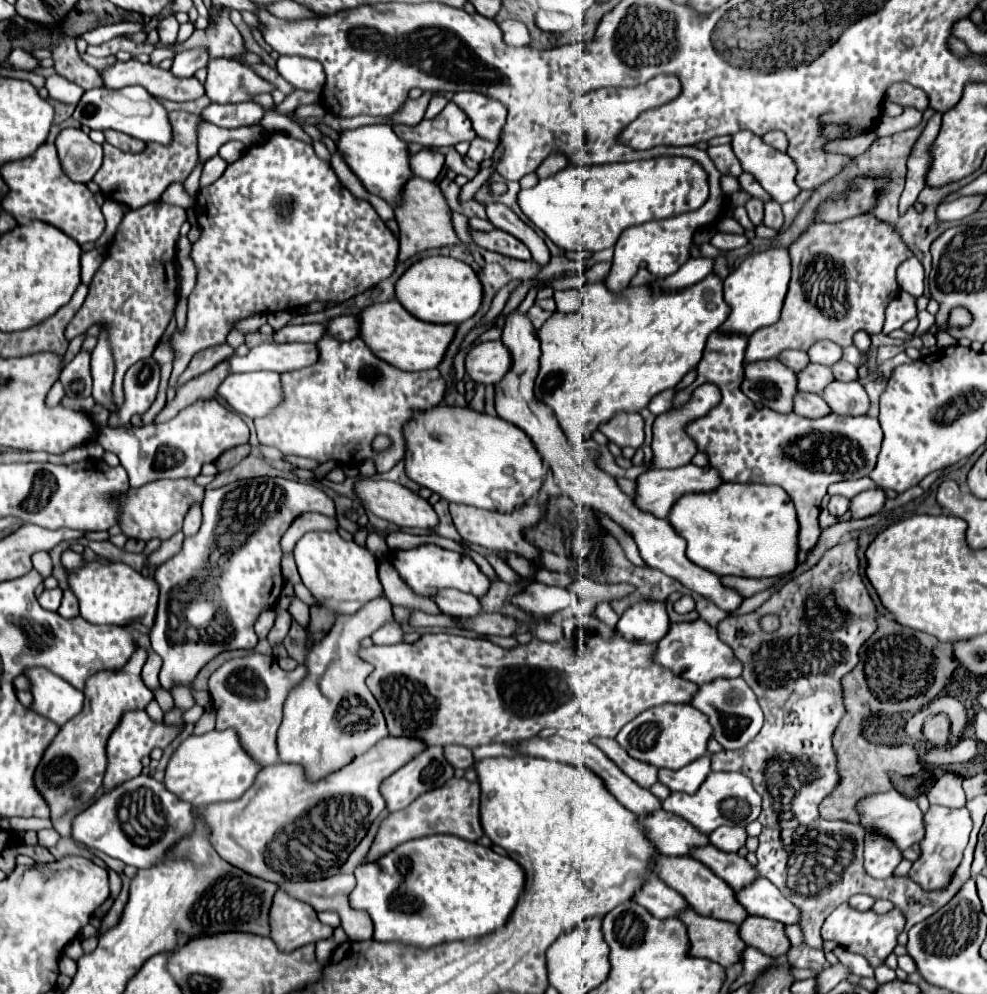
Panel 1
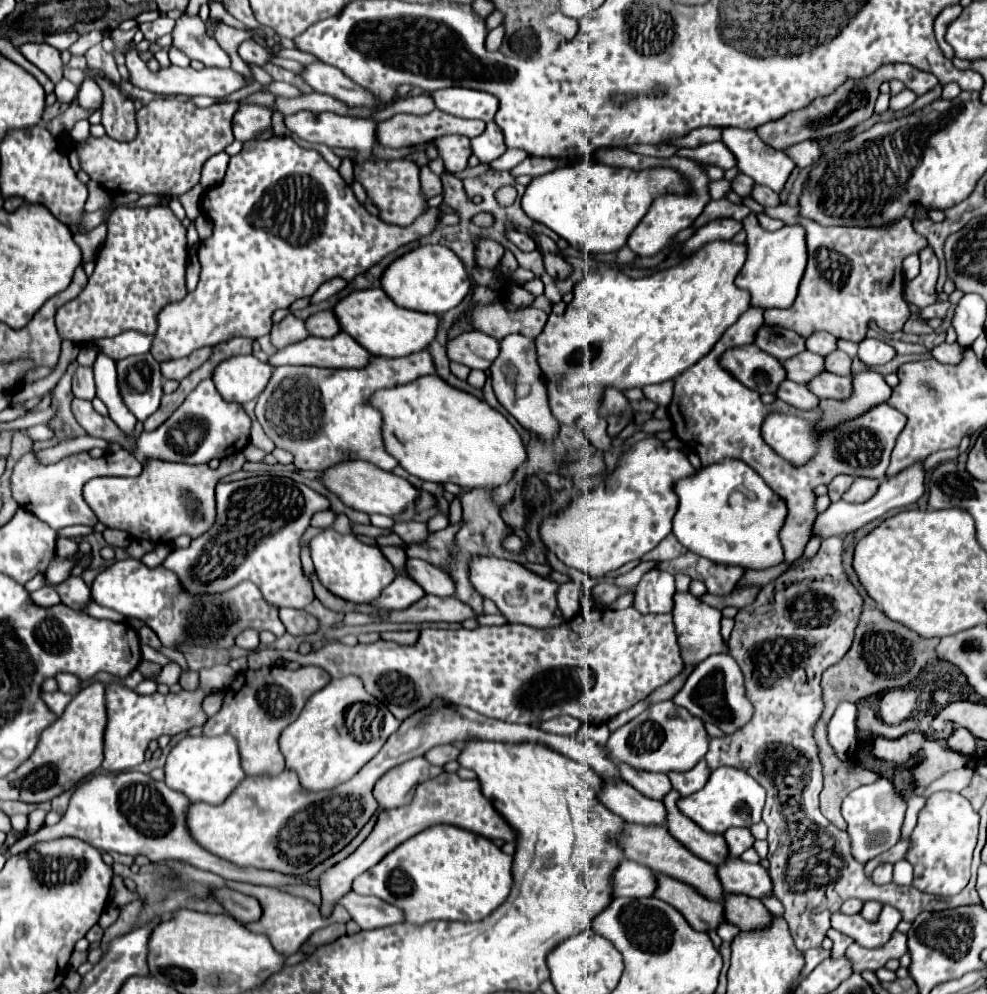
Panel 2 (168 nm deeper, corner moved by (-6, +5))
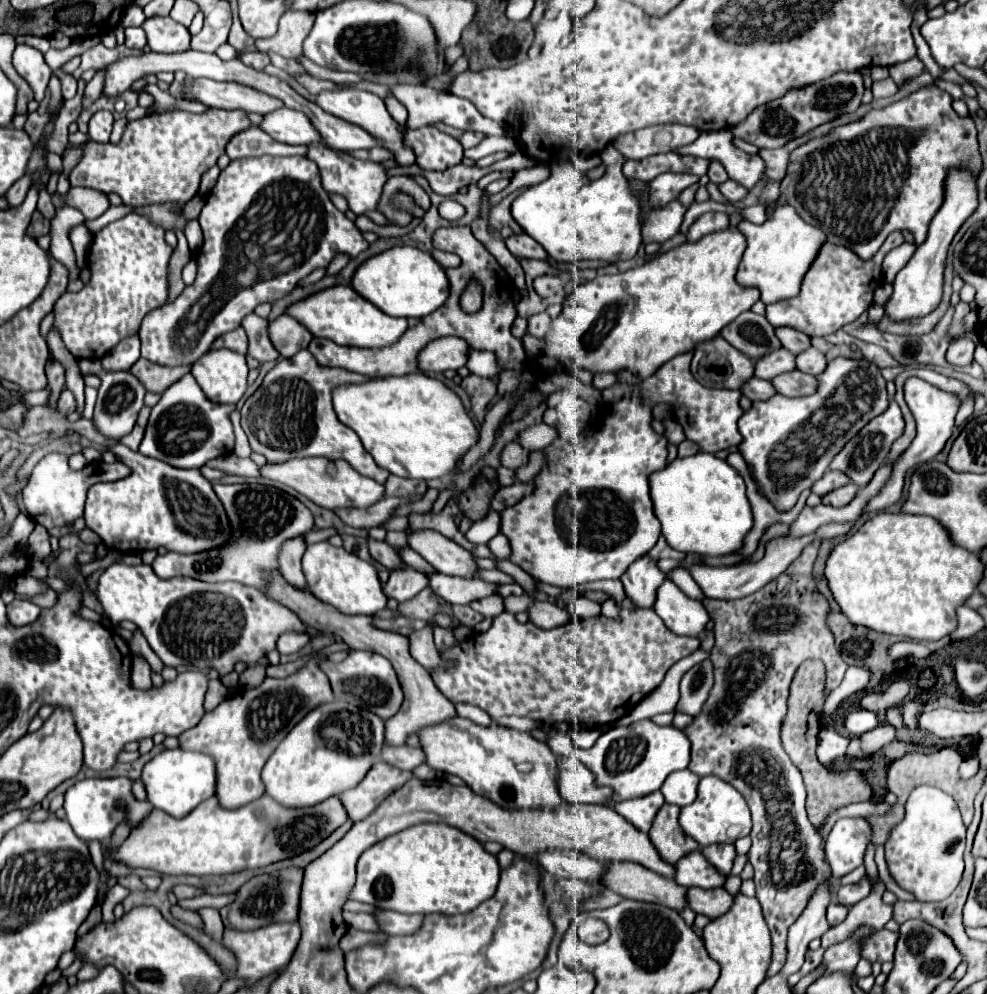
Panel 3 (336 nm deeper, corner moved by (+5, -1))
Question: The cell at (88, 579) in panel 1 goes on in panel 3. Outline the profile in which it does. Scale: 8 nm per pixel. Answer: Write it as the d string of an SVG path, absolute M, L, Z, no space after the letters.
M116 562L104 570L98 580L96 600L102 604L104 614L116 626L122 620L130 620L138 626L138 630L146 636L150 648L160 656L166 666L192 664L200 670L216 668L222 676L232 672L236 662L246 662L248 666L256 664L266 652L276 648L276 640L284 630L304 630L306 626L298 618L298 614L284 604L262 596L256 588L248 588L238 582L220 582L220 584L204 584L200 580L176 576L162 580L154 574L152 566L126 566Z

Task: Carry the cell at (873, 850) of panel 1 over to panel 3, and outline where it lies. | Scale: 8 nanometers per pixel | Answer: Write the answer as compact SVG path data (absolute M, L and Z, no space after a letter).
M862 878L860 882L850 884L850 886L840 886L838 902L846 906L854 906L856 902L864 900L870 894L870 890L872 890L872 882L868 878Z

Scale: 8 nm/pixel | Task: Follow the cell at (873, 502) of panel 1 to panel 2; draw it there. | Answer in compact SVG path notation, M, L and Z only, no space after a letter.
M855 478L855 482L851 484L851 488L843 494L845 502L867 502L879 488L879 480L875 478Z

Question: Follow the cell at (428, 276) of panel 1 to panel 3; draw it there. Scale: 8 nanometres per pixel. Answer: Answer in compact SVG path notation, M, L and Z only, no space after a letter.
M394 246L378 256L368 258L354 274L352 288L368 298L388 316L424 318L444 304L450 296L450 284L444 268L428 254L414 246Z

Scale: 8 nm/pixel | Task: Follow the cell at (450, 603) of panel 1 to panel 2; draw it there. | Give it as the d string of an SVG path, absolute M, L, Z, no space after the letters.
M407 558L405 568L407 568L407 574L409 574L419 586L423 586L423 590L425 590L427 594L453 596L455 584L451 582L451 578L449 578L443 570L431 566L429 562L423 562L421 558Z

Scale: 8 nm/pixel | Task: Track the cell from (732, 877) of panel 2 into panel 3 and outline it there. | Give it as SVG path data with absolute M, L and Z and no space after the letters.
M692 852L692 856L686 856L676 864L676 876L674 880L682 886L700 886L700 888L722 888L726 884L726 876L720 874L702 852Z

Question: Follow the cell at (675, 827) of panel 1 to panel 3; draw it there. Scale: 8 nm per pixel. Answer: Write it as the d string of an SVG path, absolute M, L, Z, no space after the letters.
M560 758L560 772L558 772L558 790L564 800L572 804L596 804L614 808L616 802L612 800L614 790L608 786L598 786L596 776L572 758Z

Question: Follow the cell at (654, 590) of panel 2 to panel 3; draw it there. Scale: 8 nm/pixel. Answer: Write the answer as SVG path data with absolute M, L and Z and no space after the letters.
M642 556L624 572L620 580L626 586L626 596L632 604L638 604L640 608L652 608L656 592L666 580L666 574L658 570L652 558Z

